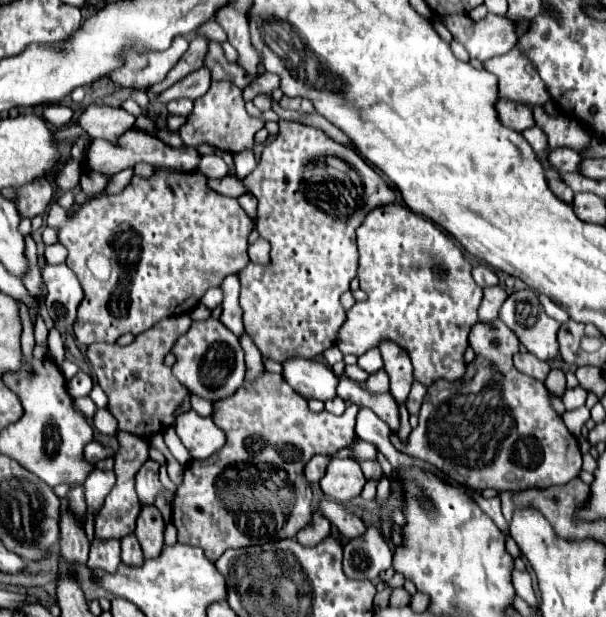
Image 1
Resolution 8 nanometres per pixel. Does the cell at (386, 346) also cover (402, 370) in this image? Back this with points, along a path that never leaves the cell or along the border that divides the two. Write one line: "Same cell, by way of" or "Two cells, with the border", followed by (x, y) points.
Same cell, by way of (397, 374)

